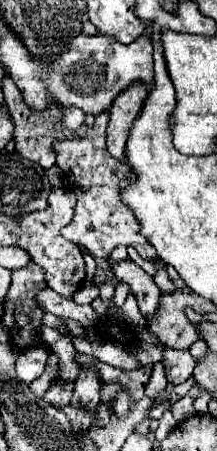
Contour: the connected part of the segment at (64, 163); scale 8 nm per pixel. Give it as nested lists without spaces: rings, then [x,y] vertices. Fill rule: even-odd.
[[[101,111],[101,115],[95,117],[95,123],[85,137],[55,143],[57,167],[63,173],[63,183],[77,195],[75,217],[67,227],[61,229],[61,235],[81,245],[95,257],[107,259],[117,245],[125,245],[135,247],[143,259],[155,259],[157,253],[153,251],[151,243],[147,243],[147,239],[141,235],[141,225],[137,223],[137,217],[133,215],[133,211],[129,211],[129,207],[125,207],[125,203],[121,203],[119,181],[131,177],[131,171],[125,163],[111,157],[105,147],[107,121],[107,111]]]

